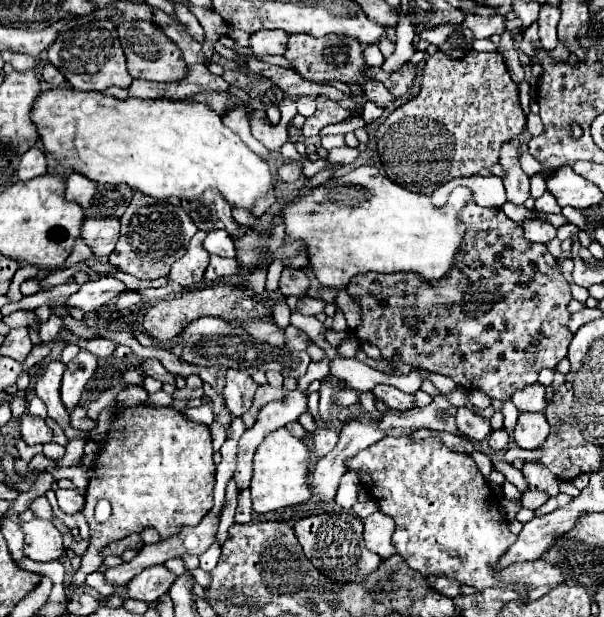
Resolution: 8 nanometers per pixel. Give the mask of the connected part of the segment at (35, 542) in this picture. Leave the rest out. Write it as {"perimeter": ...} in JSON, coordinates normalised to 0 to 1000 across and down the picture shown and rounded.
{"perimeter":[[[53,841],[46,848],[36,848],[36,861],[43,867],[40,900],[53,909],[76,912],[106,903],[103,864],[89,854],[86,844]]]}

